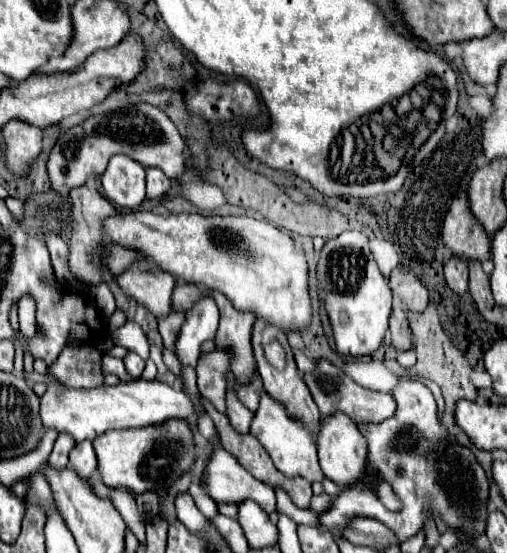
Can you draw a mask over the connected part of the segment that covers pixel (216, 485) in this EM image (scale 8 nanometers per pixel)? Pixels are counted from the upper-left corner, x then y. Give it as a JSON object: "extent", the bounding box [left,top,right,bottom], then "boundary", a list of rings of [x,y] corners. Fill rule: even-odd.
{"extent":[203,449,275,513],"boundary":[[[217,449],[203,475],[203,483],[207,493],[217,503],[243,503],[245,499],[253,499],[265,513],[275,511],[275,493],[271,487],[265,487],[259,479],[253,479],[233,455],[225,449]]]}

